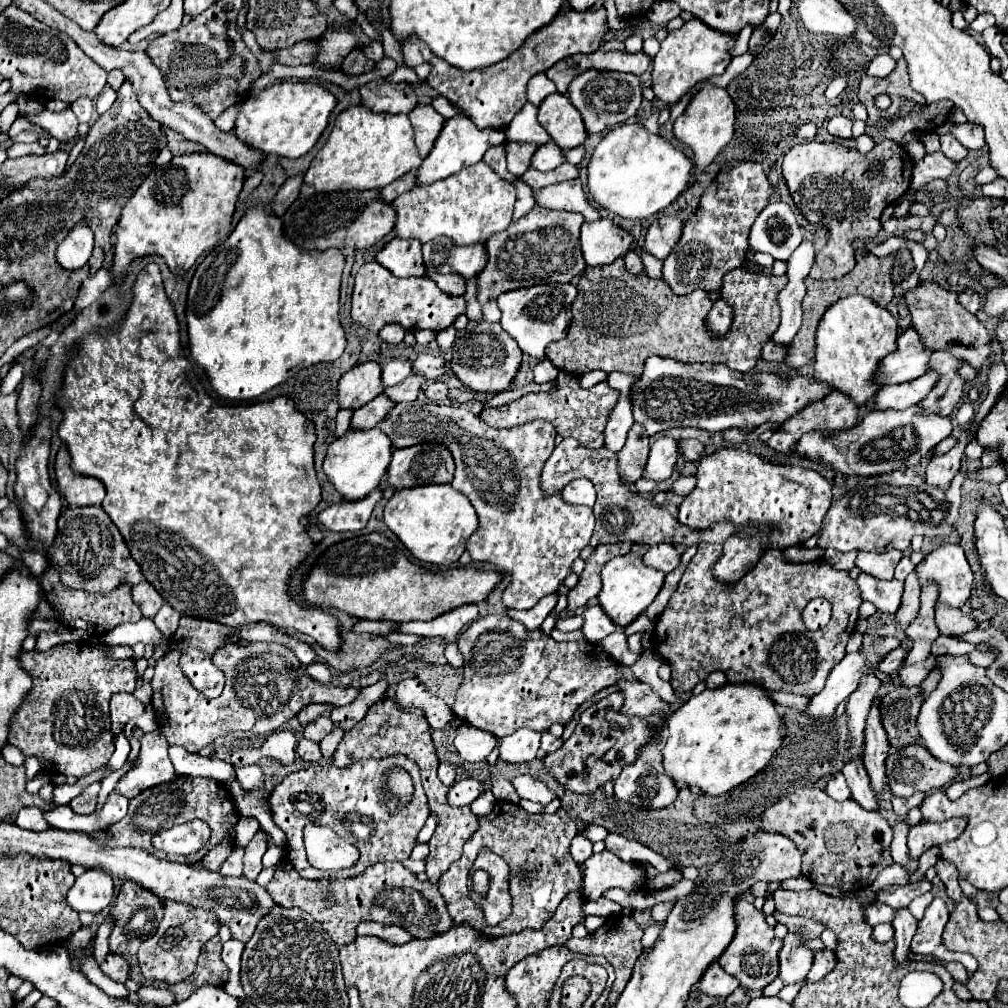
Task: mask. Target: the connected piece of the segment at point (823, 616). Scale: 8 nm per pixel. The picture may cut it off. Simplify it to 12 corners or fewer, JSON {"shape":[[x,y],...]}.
{"shape":[[815,598],[803,610],[809,630],[819,630],[829,622],[832,606]]}

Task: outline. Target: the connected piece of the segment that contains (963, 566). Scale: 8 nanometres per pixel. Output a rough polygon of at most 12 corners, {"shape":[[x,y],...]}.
{"shape":[[959,544],[917,566],[921,584],[939,584],[939,602],[960,609],[973,572]]}

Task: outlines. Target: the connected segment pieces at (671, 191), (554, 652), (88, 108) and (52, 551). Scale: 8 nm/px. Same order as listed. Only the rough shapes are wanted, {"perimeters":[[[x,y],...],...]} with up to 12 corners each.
{"perimeters":[[[643,124],[613,128],[589,164],[609,212],[645,220],[691,184],[693,162]],[[507,614],[461,636],[453,712],[499,740],[623,680],[599,646]],[[81,96],[71,104],[79,122],[93,116],[93,100]],[[101,506],[65,508],[61,582],[109,594],[143,574]]]}

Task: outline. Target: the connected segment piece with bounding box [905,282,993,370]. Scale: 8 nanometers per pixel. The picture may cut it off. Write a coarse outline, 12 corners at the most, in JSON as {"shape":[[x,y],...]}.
{"shape":[[933,282],[905,292],[933,350],[989,366],[993,334]]}

